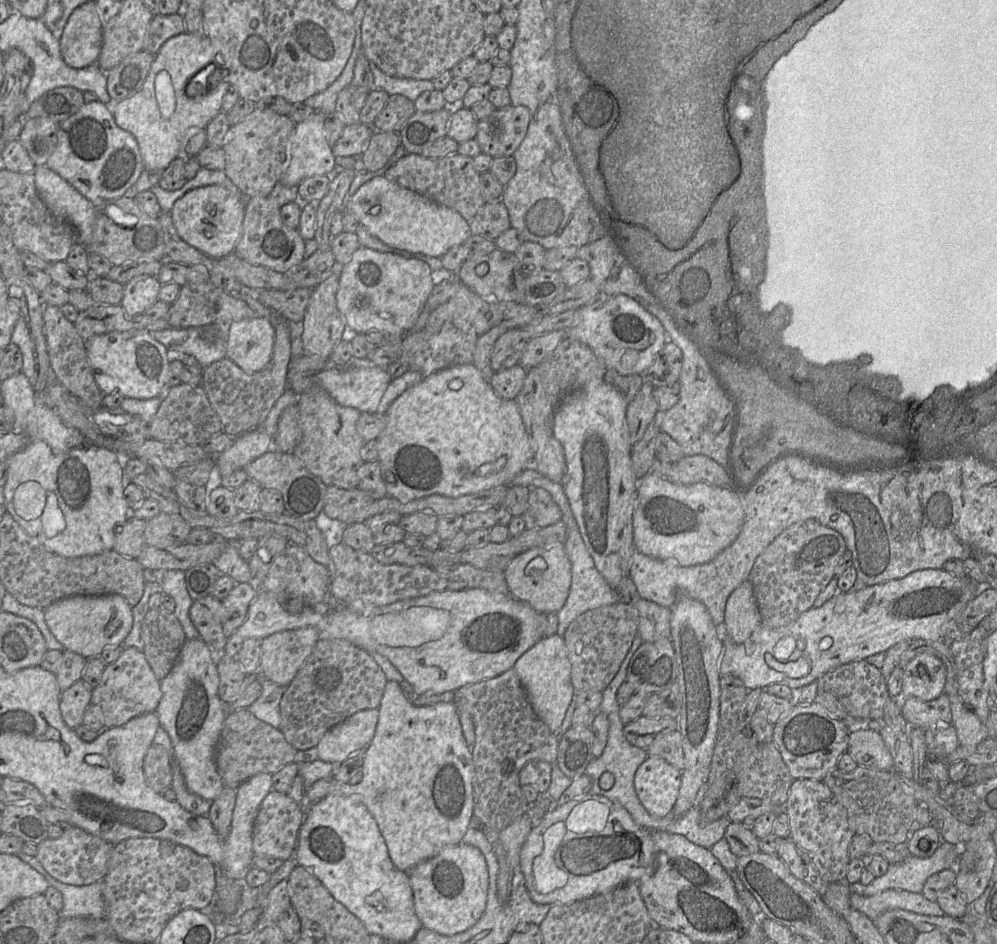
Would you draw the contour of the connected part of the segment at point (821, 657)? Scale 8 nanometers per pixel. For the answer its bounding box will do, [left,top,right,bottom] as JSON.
[719,569,981,690]

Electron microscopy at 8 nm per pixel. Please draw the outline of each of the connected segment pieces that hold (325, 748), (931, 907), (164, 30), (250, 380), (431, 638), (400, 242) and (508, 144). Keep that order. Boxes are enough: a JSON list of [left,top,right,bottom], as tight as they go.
[[316,709,377,765],[850,889,945,921],[142,14,185,55],[202,318,291,438],[222,588,543,694],[344,176,471,257],[475,106,530,158]]

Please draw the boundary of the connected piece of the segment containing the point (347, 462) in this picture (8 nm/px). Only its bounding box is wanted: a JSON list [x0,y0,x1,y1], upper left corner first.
[293,388,365,489]

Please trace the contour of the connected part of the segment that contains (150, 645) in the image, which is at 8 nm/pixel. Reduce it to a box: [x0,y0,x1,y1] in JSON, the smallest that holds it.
[141,609,185,681]

